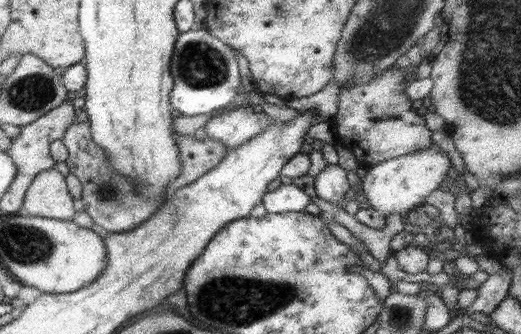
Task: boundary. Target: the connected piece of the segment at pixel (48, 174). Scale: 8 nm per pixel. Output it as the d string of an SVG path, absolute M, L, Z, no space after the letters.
M53 168L39 172L24 192L23 210L29 216L53 220L73 220L75 206L65 177Z

